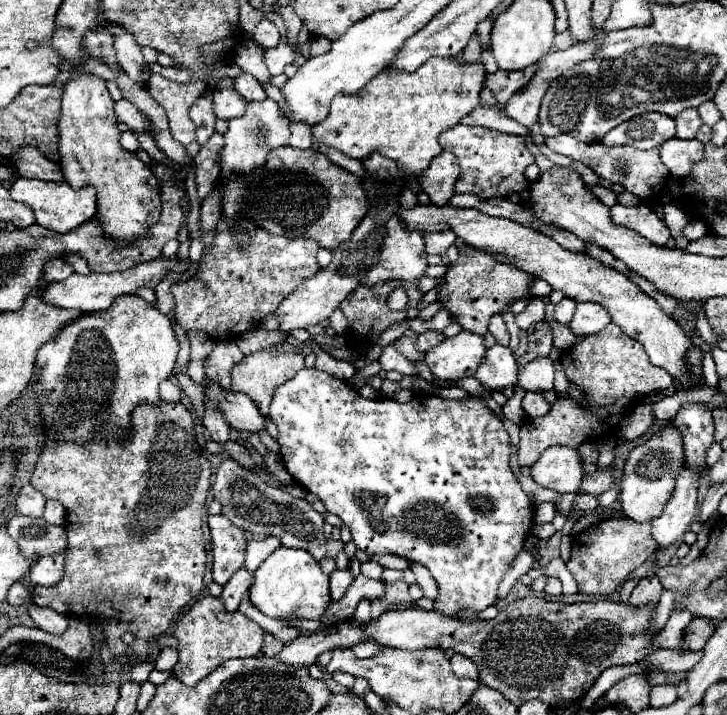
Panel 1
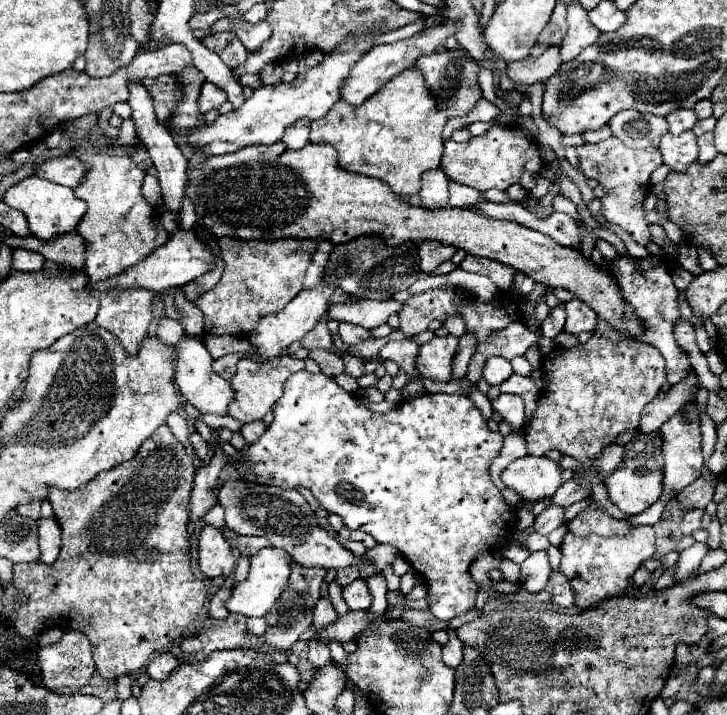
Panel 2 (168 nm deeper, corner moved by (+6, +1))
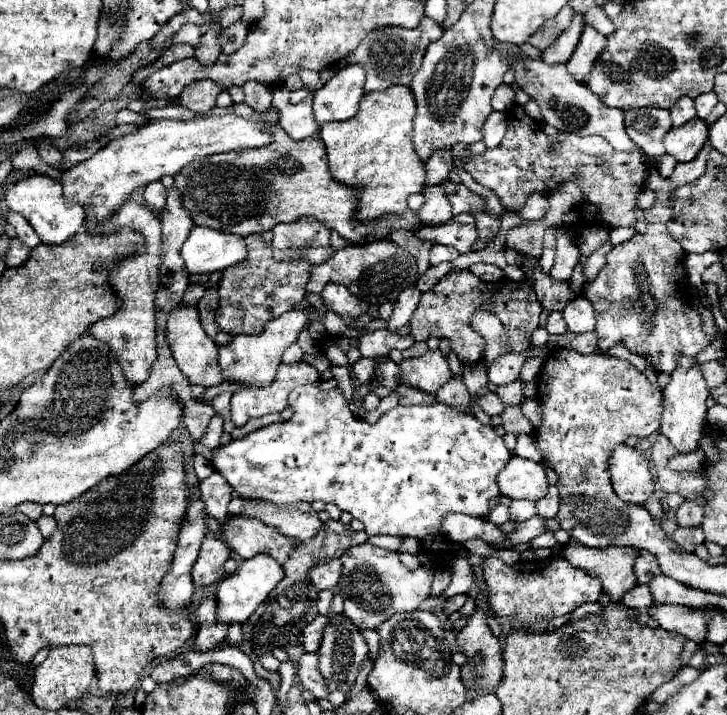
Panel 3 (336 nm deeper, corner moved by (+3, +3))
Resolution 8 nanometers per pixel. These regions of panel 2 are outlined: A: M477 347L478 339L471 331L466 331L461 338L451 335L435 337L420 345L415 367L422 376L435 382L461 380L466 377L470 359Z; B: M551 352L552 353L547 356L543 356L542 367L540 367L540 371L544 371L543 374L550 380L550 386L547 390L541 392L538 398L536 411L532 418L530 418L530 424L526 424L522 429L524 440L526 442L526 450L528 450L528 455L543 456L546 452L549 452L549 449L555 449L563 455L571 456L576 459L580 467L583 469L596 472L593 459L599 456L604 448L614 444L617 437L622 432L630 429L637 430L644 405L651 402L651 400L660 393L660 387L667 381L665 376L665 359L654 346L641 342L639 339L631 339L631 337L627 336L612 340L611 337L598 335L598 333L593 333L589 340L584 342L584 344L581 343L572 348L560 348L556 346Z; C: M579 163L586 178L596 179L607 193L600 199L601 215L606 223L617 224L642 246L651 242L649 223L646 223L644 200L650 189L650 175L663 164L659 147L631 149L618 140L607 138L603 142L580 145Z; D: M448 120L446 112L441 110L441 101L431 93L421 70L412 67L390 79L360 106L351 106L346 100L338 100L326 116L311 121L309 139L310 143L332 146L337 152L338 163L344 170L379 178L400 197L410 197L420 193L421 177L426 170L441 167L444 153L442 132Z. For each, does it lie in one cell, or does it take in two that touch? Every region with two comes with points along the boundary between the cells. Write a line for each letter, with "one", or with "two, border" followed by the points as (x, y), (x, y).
A: two, border (460, 338), (452, 360), (451, 378)
B: one
C: one
D: one

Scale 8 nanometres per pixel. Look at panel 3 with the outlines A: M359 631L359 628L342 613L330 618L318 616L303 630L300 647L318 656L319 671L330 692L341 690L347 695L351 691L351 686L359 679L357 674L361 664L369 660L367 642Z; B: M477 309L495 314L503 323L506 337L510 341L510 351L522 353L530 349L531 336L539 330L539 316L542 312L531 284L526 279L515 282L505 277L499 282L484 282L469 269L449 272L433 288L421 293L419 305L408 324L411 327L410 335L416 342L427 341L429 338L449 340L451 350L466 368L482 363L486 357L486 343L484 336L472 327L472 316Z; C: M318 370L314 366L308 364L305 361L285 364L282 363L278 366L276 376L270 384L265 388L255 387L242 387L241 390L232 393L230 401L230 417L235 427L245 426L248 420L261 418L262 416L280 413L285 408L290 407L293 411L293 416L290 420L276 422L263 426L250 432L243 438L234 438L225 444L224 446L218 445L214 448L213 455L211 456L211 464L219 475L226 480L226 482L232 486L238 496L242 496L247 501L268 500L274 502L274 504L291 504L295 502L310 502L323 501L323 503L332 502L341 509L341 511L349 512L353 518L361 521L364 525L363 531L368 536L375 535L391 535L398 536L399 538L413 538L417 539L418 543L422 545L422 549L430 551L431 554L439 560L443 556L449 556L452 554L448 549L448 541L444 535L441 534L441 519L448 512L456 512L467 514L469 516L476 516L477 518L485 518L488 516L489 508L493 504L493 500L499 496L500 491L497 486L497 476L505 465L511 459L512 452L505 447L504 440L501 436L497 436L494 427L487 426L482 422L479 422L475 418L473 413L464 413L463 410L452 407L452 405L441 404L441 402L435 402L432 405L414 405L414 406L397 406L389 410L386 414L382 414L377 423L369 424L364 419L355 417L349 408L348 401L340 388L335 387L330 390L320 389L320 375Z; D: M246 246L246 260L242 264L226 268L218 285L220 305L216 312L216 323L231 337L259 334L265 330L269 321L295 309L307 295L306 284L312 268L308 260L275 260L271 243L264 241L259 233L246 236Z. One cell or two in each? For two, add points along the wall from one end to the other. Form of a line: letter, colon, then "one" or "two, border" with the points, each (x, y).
A: two, border (328, 618), (322, 635), (316, 652)
B: one
C: two, border (319, 381), (299, 385), (288, 396), (288, 406)
D: one

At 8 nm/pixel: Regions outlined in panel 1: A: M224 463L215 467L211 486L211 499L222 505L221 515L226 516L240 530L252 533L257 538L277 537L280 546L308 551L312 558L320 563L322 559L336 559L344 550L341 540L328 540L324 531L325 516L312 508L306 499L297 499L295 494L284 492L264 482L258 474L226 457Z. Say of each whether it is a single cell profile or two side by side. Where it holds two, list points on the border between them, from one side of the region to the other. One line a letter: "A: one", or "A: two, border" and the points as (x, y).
A: one

